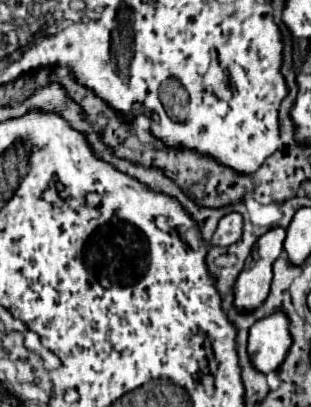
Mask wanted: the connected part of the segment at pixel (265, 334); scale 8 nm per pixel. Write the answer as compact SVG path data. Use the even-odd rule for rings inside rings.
M273 311L249 329L247 351L261 373L275 371L291 349L291 331L285 311Z

